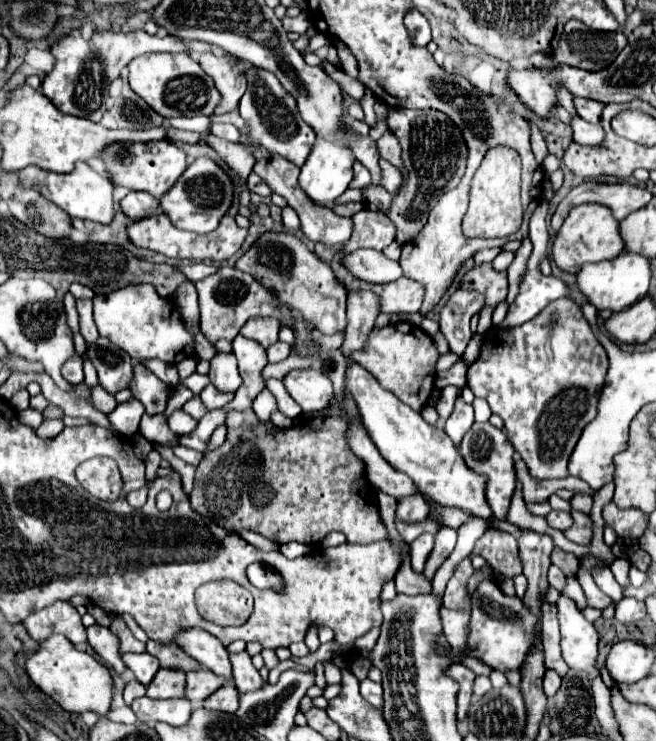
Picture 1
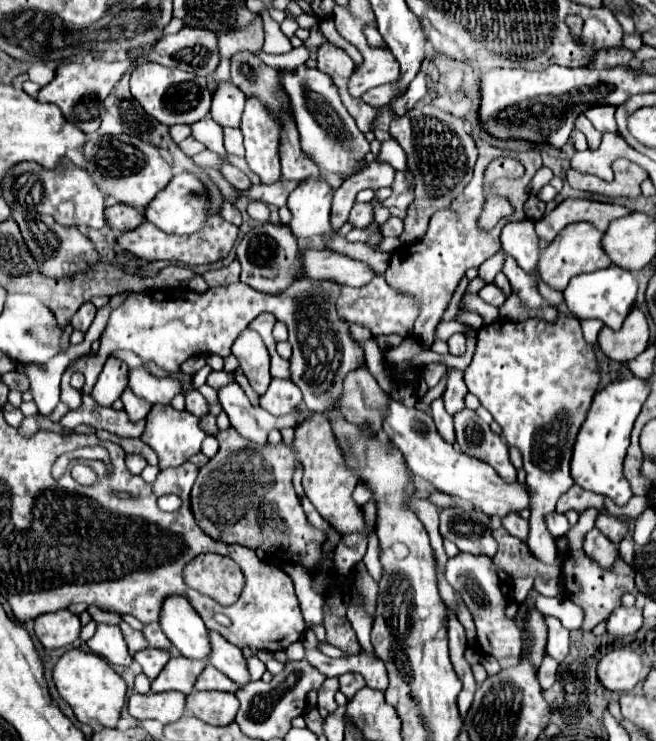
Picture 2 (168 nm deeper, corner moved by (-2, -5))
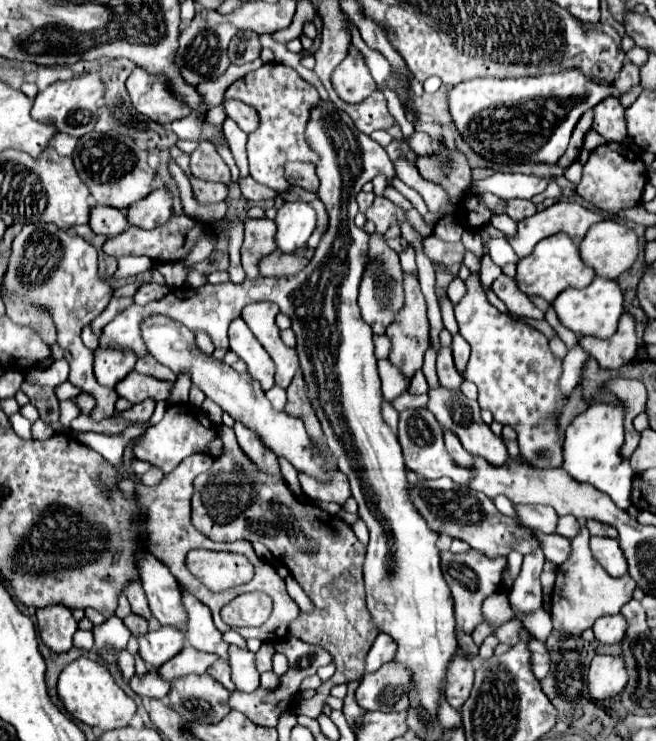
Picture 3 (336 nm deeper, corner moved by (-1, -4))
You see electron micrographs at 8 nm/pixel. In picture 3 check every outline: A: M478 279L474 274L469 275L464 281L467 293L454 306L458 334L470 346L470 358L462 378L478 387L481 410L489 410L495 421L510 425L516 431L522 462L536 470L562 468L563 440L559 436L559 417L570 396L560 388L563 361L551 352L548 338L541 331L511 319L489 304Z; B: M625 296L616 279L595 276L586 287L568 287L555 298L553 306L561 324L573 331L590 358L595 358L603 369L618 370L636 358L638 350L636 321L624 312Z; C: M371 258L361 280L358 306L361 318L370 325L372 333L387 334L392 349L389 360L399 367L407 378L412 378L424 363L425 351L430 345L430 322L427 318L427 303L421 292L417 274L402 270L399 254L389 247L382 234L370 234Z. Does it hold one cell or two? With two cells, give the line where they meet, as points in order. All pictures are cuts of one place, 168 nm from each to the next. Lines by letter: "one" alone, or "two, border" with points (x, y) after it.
A: one
B: two, border (623, 311), (616, 330), (611, 336), (599, 338), (592, 335), (581, 335), (579, 337)
C: two, border (402, 270), (401, 290), (403, 292), (403, 300), (392, 320), (386, 326), (386, 333)

